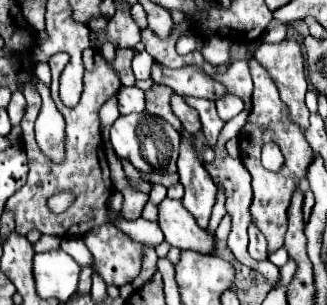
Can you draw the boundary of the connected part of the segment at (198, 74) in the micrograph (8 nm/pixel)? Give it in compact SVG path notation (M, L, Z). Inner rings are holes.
M154 62L152 66L152 80L156 84L170 86L180 96L198 96L208 100L220 100L228 90L218 80L214 80L210 74L197 66L187 66L170 70Z

